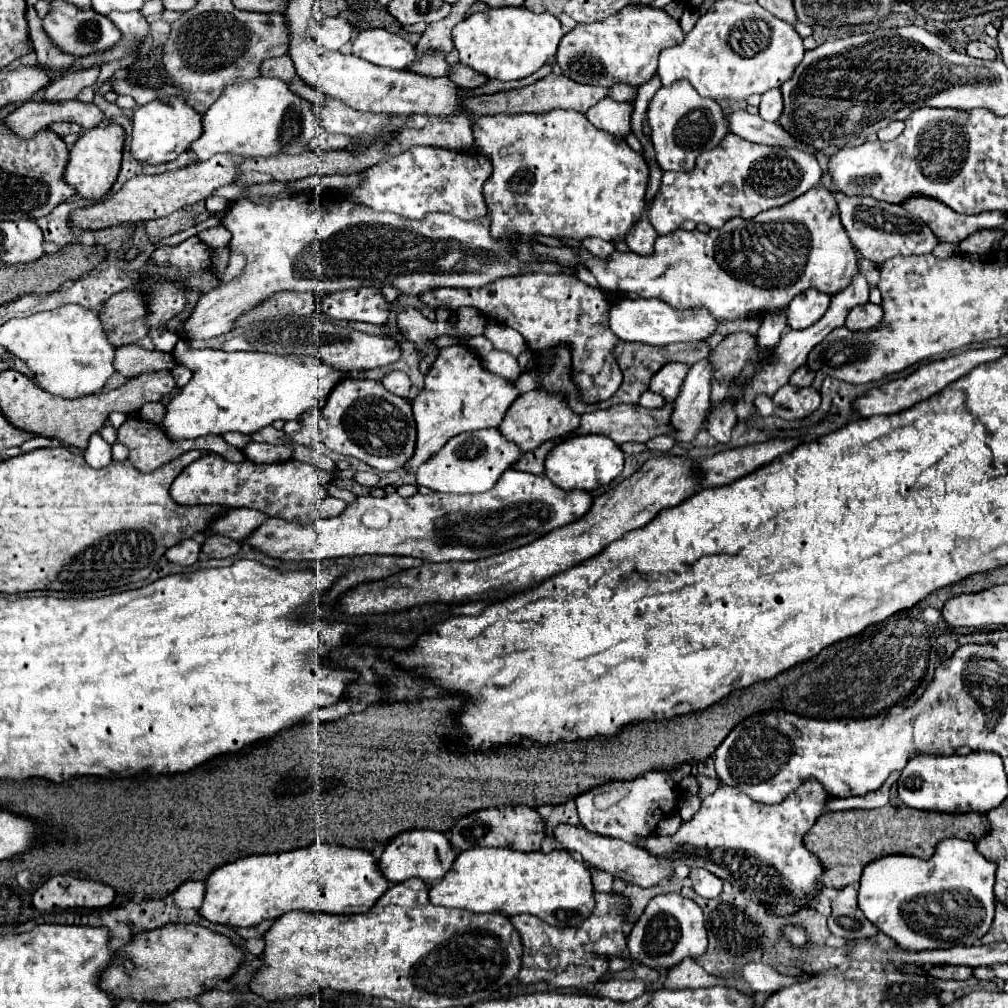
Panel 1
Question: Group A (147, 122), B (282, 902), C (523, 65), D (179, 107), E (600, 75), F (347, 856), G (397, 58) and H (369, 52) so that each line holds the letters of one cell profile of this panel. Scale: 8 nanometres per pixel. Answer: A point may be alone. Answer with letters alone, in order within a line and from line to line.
A D
B F
C
E
G H

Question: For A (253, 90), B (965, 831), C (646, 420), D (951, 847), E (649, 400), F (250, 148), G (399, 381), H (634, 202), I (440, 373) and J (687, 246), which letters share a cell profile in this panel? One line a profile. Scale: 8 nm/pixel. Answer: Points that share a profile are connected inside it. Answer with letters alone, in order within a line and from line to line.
A F
B
C
D
E
G
H
I
J

